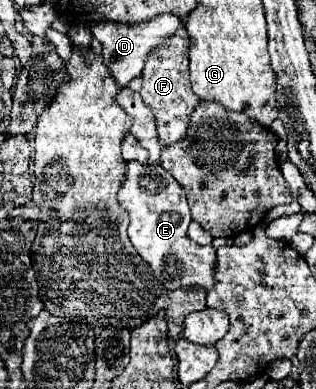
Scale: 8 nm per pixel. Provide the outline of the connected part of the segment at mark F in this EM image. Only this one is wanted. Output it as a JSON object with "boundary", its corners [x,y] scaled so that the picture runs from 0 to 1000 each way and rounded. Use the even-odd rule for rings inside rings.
{"boundary":[[[563,67],[563,77],[525,98],[513,113],[481,123],[468,139],[468,154],[449,180],[449,252],[456,262],[487,283],[494,293],[494,319],[500,319],[500,350],[506,350],[506,375],[538,375],[544,365],[563,365],[582,355],[601,293],[614,288],[620,267],[633,252],[608,237],[601,206],[595,206],[595,87],[582,67]]]}

